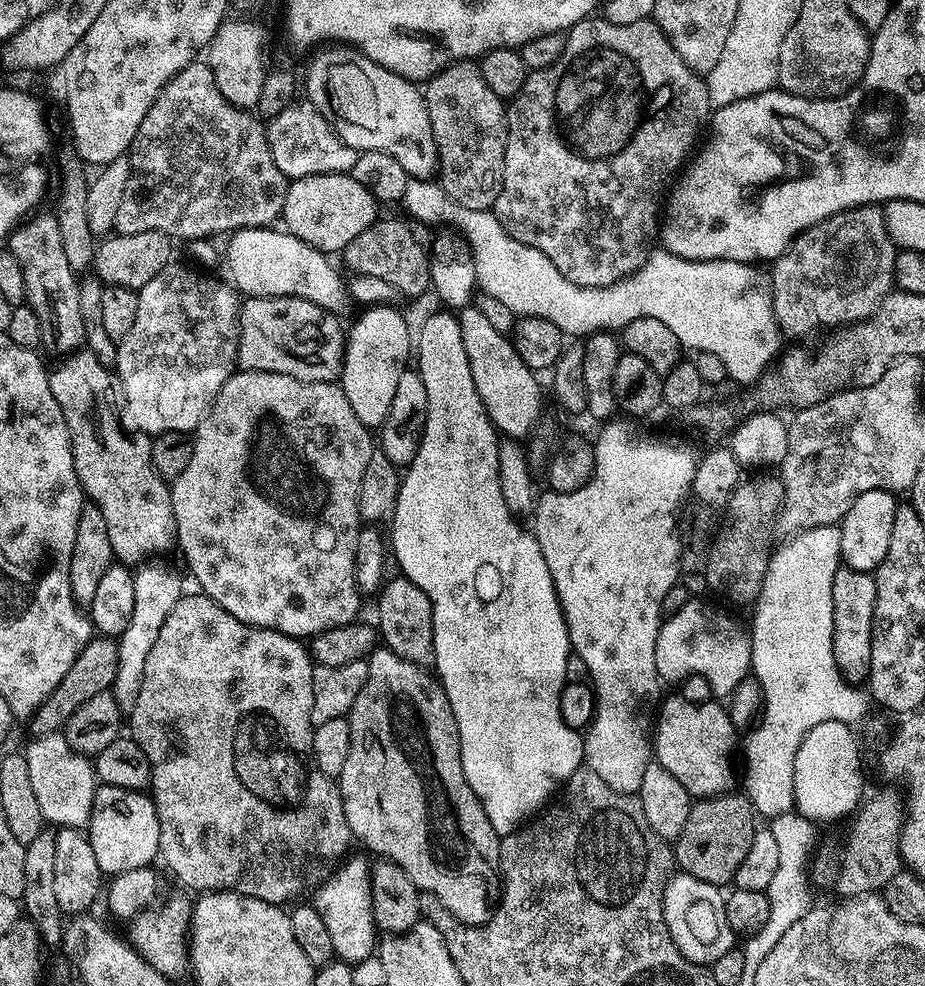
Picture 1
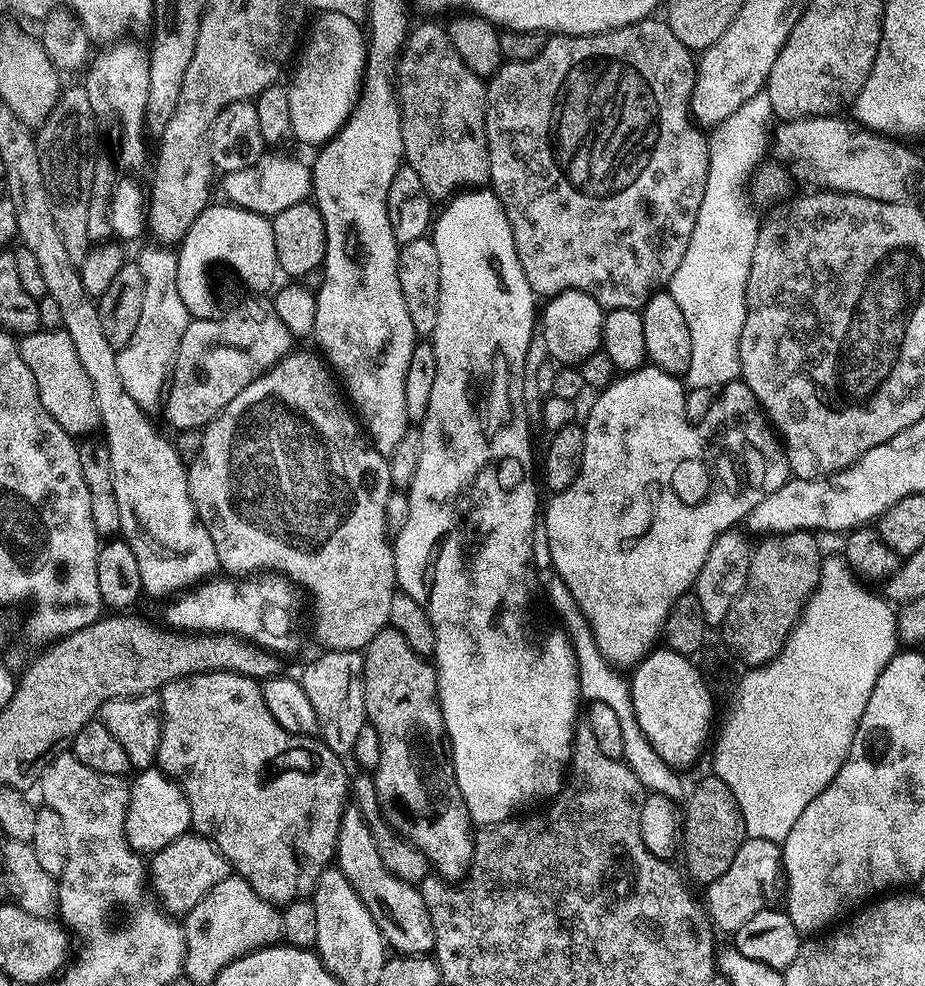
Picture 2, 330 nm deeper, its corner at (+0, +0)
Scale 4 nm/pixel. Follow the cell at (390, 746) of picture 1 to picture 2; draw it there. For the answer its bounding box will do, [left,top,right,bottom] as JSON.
[363,626,473,880]

